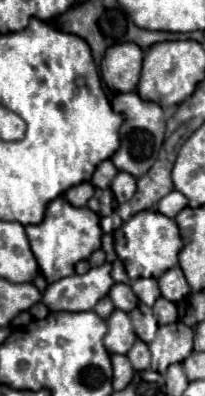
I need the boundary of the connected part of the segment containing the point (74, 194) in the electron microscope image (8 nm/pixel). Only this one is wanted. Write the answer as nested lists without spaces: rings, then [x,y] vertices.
[[[80,182],[76,186],[72,186],[70,190],[66,190],[64,198],[70,202],[70,204],[76,204],[76,206],[86,206],[86,202],[90,200],[94,192],[94,186],[90,182]]]

